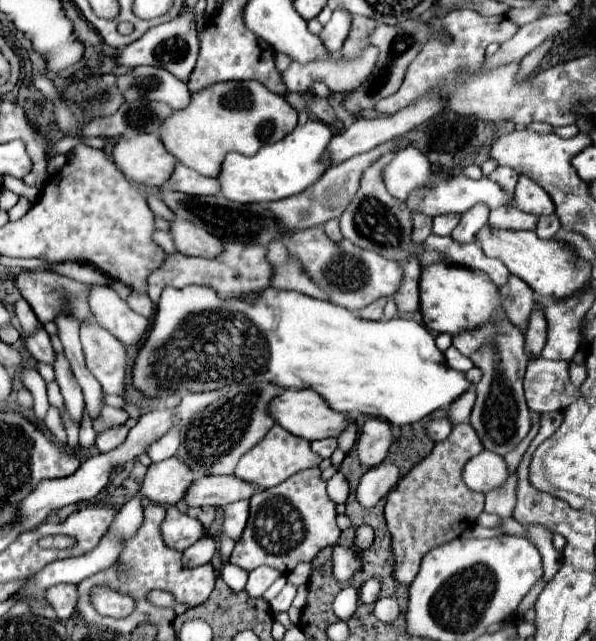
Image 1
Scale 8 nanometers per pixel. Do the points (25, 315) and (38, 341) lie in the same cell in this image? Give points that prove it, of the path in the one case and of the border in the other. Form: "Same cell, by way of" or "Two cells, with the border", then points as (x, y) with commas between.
Two cells, with the border (22, 339), (29, 337), (33, 330), (36, 330), (39, 326), (42, 325)

